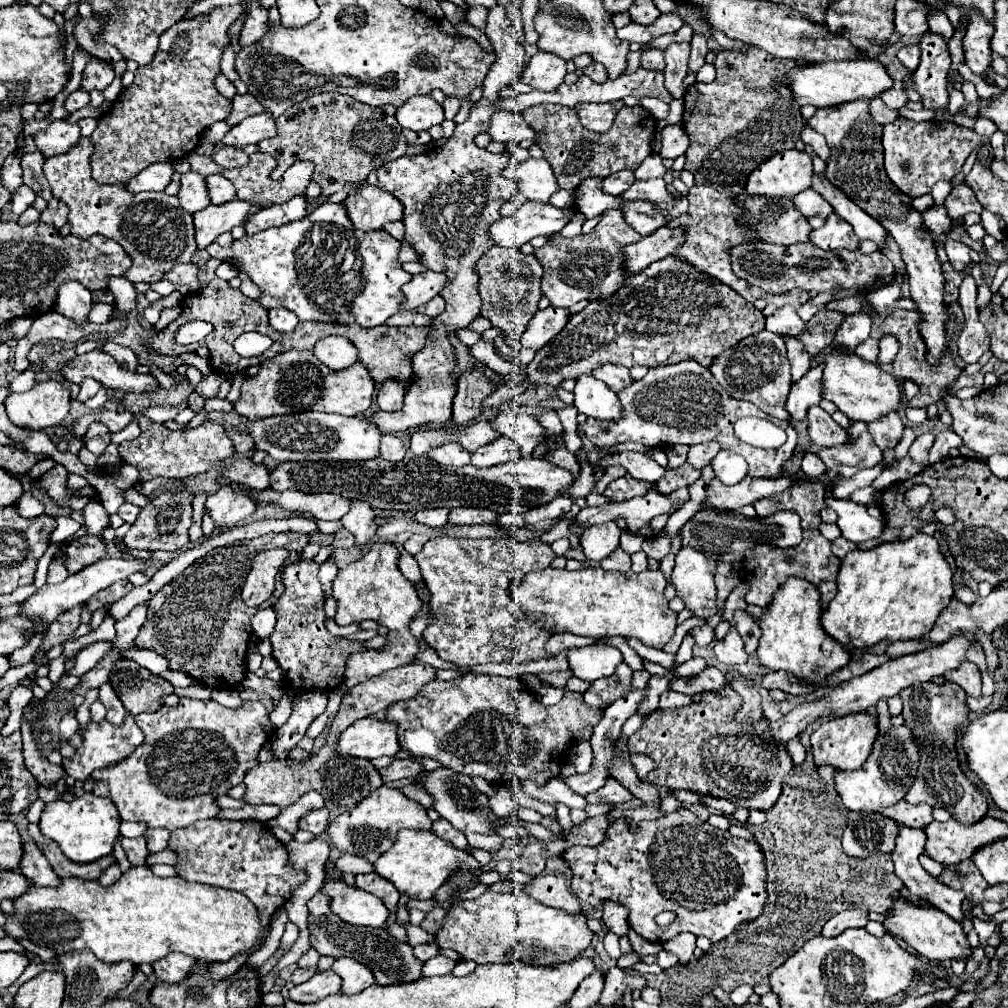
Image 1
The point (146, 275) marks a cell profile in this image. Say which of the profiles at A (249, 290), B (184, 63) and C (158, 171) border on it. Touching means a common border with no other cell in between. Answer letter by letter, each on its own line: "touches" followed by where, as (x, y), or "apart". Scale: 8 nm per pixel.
A: apart
B: touches (91, 170)
C: touches (140, 191)

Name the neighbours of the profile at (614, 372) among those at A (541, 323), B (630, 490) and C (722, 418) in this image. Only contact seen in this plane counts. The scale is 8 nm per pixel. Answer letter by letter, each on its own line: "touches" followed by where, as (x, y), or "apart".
A: apart
B: apart
C: touches (625, 386)

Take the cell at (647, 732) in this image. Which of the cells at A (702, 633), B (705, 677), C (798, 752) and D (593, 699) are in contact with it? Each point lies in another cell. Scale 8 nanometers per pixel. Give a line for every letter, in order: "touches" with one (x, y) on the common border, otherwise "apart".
A: apart
B: touches (715, 690)
C: touches (788, 753)
D: apart

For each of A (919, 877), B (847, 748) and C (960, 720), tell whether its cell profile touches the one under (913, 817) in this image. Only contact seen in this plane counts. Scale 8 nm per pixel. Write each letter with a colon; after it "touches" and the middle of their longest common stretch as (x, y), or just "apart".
A: touches (909, 826)
B: apart
C: touches (918, 803)

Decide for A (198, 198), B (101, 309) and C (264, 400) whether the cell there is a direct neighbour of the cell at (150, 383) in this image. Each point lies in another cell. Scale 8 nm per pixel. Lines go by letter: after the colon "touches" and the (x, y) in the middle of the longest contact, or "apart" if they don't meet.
A: apart
B: apart
C: apart

